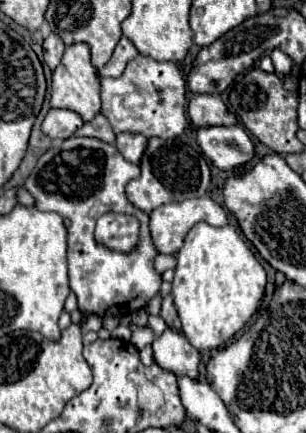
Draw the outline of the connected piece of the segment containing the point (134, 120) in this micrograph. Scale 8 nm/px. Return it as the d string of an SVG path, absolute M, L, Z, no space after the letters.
M139 55L131 63L121 77L101 77L101 113L109 119L115 133L133 131L145 137L163 137L171 139L183 133L187 127L185 117L185 101L187 101L187 85L173 61L153 61L151 57Z

